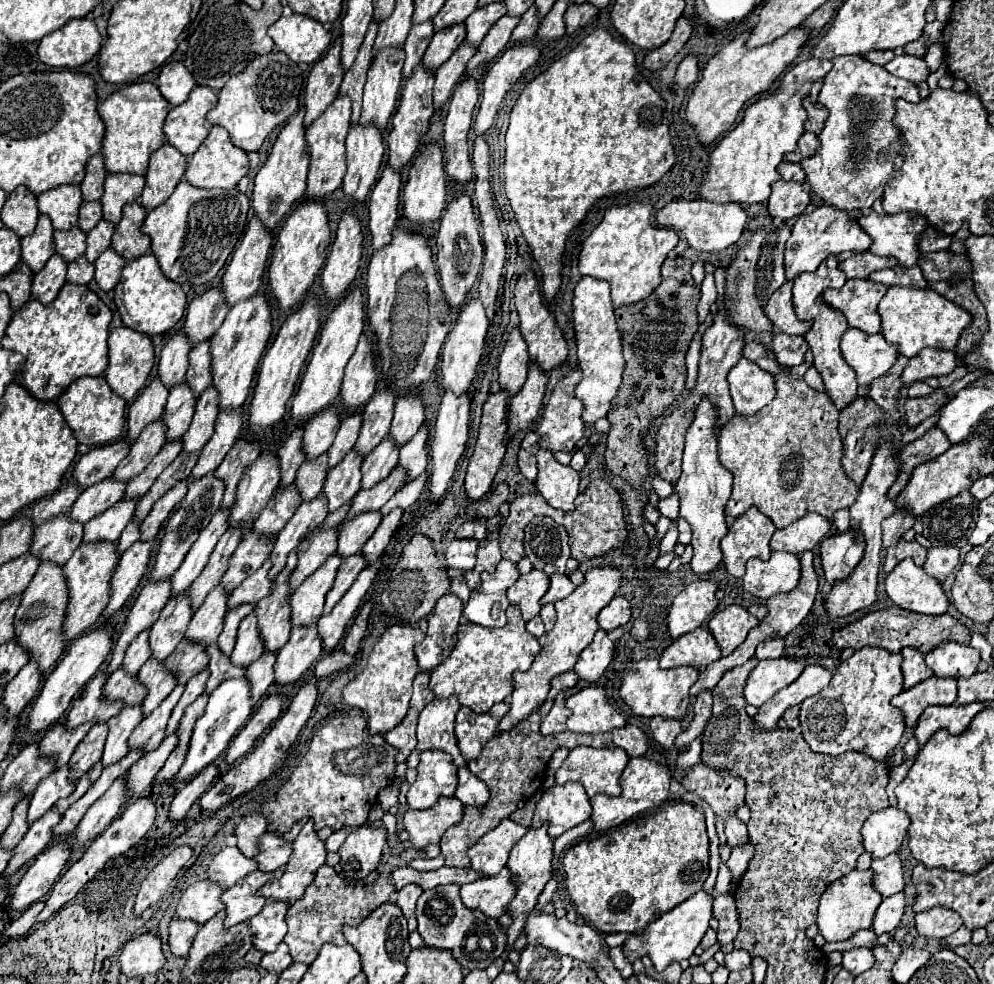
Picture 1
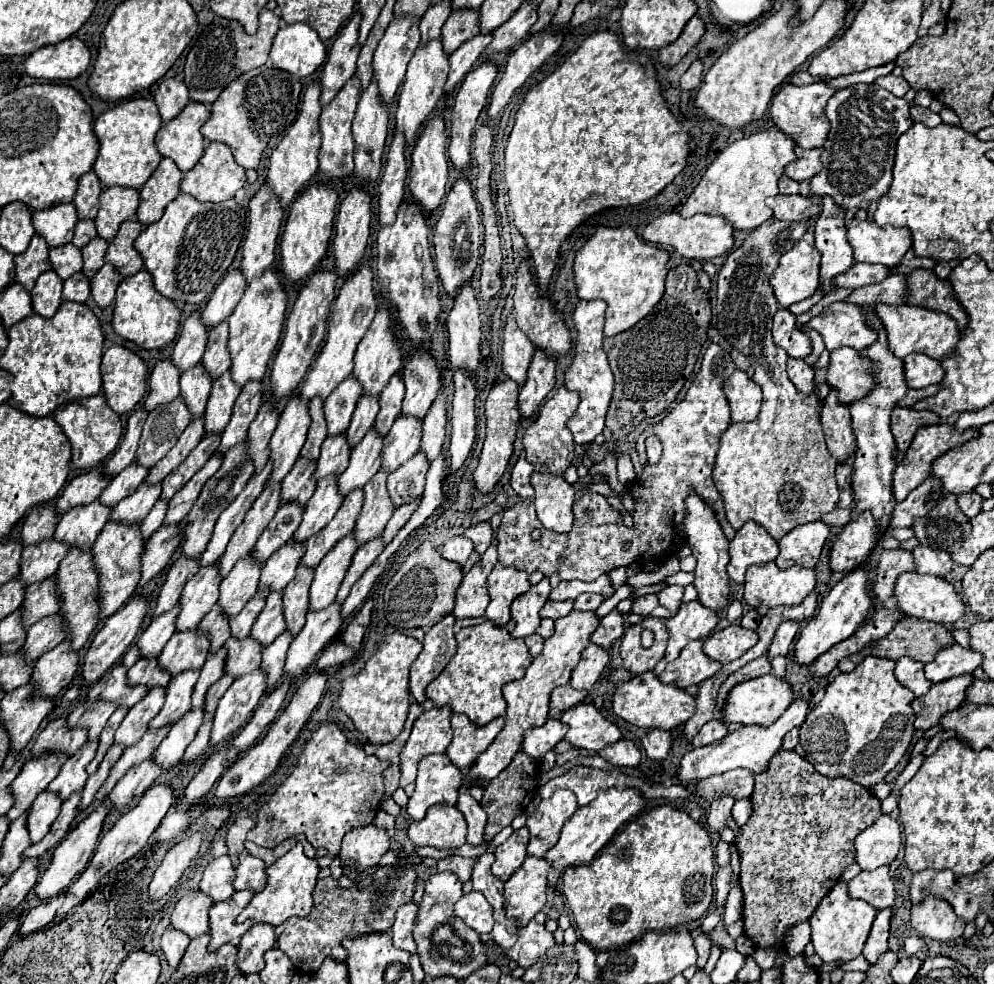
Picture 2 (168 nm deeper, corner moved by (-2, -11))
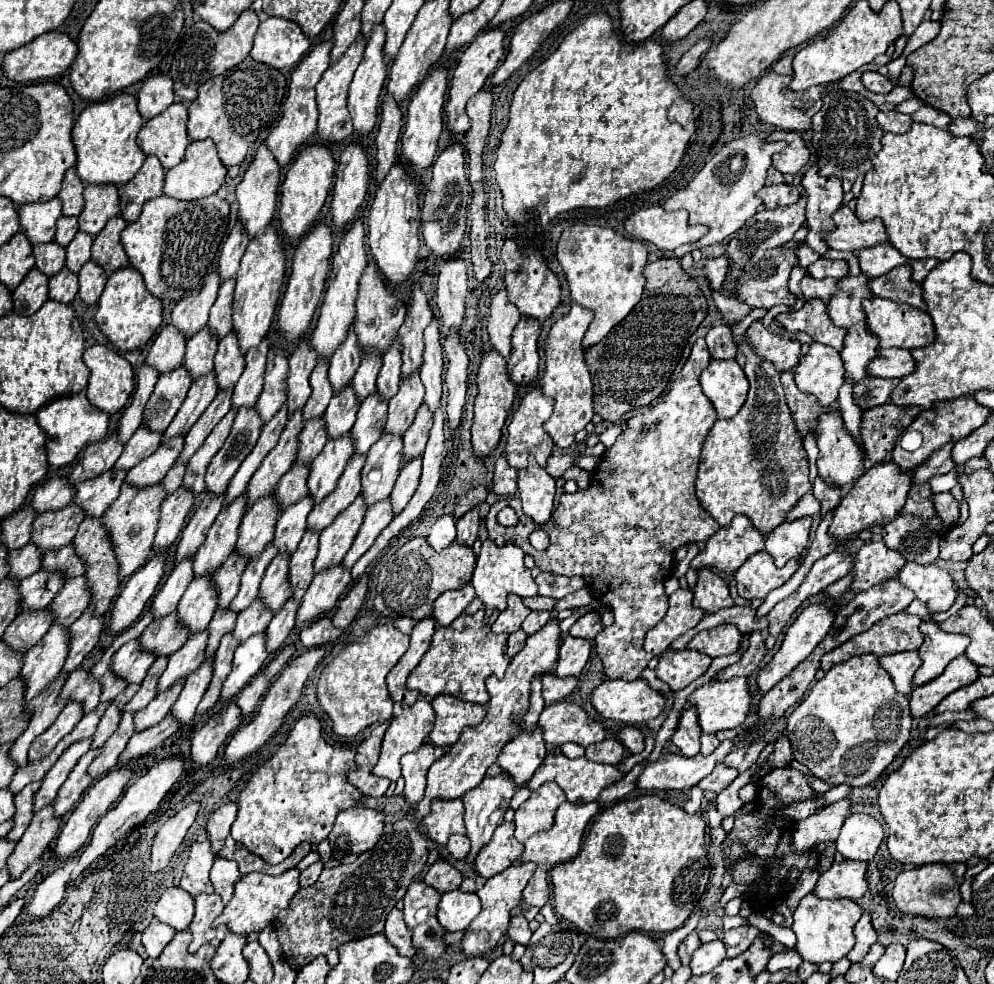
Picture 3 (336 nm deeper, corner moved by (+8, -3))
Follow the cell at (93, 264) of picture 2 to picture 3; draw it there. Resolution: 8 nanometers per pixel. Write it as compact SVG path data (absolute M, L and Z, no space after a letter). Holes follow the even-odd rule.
M77 232L73 242L65 248L67 250L67 268L71 272L79 272L79 268L91 260L91 244L93 244L93 236L85 234L85 232Z

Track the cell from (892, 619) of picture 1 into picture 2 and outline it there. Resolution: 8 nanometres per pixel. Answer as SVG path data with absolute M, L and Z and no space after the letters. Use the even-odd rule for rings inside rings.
M903 616L895 624L895 628L889 632L889 636L885 636L885 638L881 638L877 642L871 642L869 646L865 646L863 650L859 650L857 654L851 654L851 656L843 658L839 662L839 668L841 668L841 672L851 672L869 654L871 656L889 658L889 660L899 660L901 656L909 656L913 660L919 660L919 662L927 664L927 662L933 662L933 658L935 658L935 654L939 650L943 650L945 646L953 646L953 644L955 644L955 638L953 638L951 630L947 630L945 626L939 626L939 624L933 624L933 622L925 622L925 620L919 620L919 618L907 618L907 616Z

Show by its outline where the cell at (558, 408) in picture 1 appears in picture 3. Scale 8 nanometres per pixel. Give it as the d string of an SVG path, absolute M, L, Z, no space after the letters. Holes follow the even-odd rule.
M539 386L531 388L531 390L523 396L523 400L521 400L521 404L519 404L517 412L513 414L513 420L511 420L509 428L507 428L507 430L509 430L509 436L507 436L507 446L505 446L505 458L507 458L507 464L513 466L513 468L517 468L517 470L525 468L527 456L533 456L539 466L545 466L545 462L547 462L547 458L551 456L551 450L553 450L553 440L551 440L549 434L543 430L543 422L551 416L553 400L547 398L547 396L545 396L541 390L537 390L537 388L539 388Z

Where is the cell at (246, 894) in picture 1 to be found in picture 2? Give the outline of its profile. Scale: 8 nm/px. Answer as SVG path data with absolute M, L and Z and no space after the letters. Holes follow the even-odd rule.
M235 892L229 900L213 904L209 910L209 924L211 924L211 942L209 950L217 950L223 944L239 944L241 936L251 928L251 922L237 924L237 914L249 904L253 894L249 892Z

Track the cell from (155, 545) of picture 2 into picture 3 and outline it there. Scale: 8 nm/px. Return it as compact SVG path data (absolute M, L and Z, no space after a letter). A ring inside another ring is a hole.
M181 486L179 490L175 490L173 494L169 494L161 506L161 518L159 518L159 530L155 536L155 550L165 550L167 546L171 546L183 524L185 518L189 514L189 510L193 508L195 496L191 494L191 490L187 490L185 486Z

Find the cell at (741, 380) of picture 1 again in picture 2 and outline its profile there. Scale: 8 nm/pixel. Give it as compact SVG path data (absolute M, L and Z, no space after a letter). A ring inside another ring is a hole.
M735 370L723 384L723 392L731 406L731 422L755 420L761 408L761 386L757 386L747 372Z

